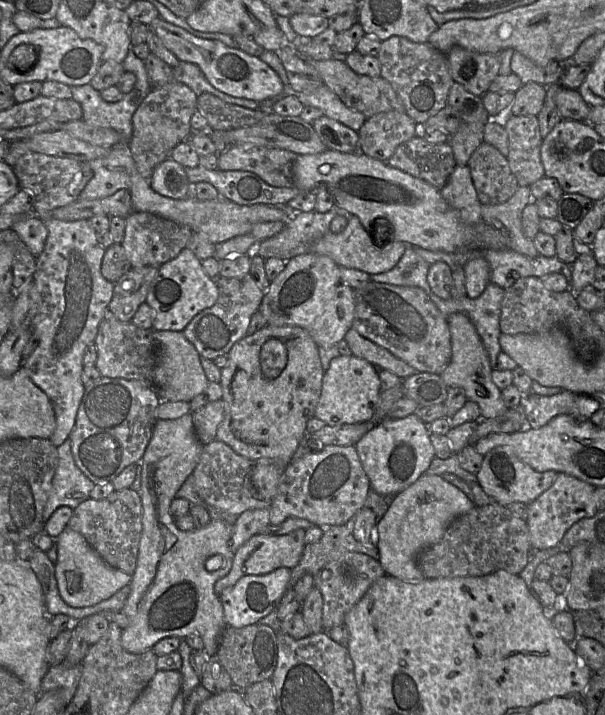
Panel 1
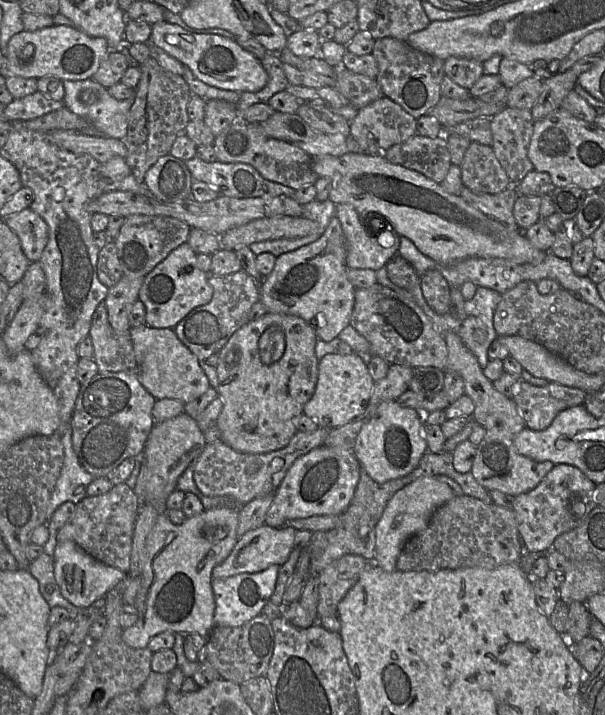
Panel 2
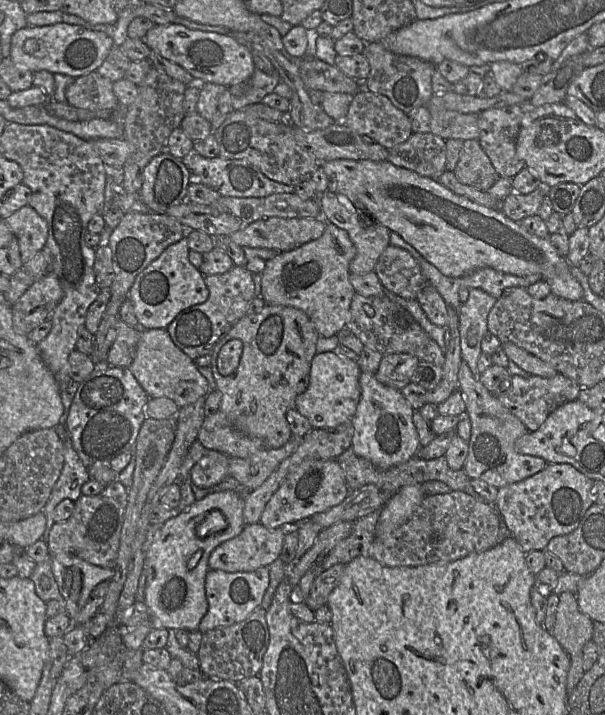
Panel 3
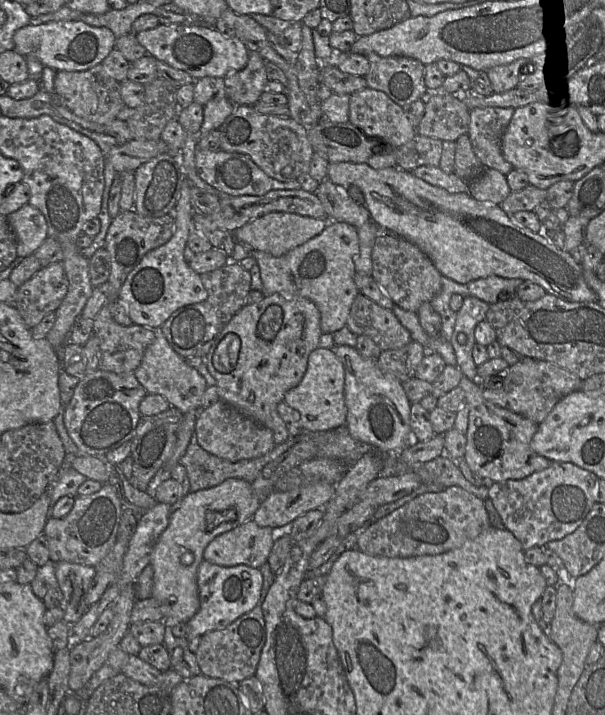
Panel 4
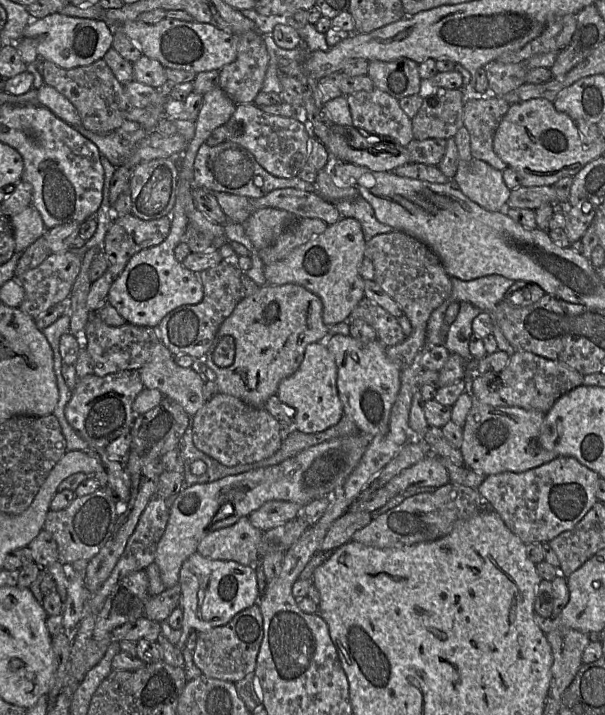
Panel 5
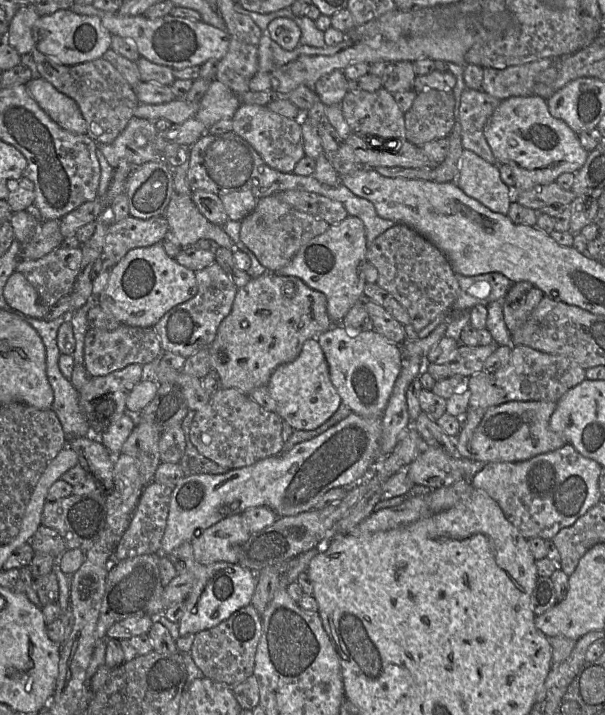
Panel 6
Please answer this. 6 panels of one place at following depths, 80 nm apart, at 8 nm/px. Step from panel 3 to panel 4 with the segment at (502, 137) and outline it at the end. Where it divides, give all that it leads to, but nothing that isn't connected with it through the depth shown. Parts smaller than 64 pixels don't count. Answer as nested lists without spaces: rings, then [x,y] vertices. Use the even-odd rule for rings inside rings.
[[[485,107],[470,110],[468,135],[473,151],[485,168],[495,169],[505,176],[514,168],[502,155],[501,143],[515,108]]]

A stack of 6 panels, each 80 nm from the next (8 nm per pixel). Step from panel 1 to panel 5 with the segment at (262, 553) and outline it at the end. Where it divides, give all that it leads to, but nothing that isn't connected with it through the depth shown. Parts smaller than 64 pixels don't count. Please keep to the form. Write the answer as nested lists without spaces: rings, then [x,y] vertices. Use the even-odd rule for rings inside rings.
[[[247,516],[241,517],[230,526],[207,532],[197,553],[211,560],[235,561],[256,568],[262,535],[263,531],[254,527]]]

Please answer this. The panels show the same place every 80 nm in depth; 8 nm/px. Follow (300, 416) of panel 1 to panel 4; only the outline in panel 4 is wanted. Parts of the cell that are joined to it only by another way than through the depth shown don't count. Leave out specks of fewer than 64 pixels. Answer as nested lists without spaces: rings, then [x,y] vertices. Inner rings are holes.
[[[274,293],[265,295],[257,303],[246,304],[226,324],[205,357],[205,364],[216,380],[220,399],[269,428],[273,433],[275,444],[282,444],[290,435],[286,424],[278,414],[277,405],[284,400],[288,390],[301,382],[307,369],[309,354],[319,347],[322,334],[320,312],[317,306],[305,297]]]

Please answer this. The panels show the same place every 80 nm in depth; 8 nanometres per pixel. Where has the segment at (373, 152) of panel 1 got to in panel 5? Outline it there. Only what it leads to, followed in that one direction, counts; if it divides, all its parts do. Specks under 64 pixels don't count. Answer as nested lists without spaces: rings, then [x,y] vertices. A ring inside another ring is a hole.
[[[374,88],[347,96],[352,125],[371,135],[381,137],[393,146],[393,142],[406,147],[413,139],[412,123],[399,105],[399,100]]]

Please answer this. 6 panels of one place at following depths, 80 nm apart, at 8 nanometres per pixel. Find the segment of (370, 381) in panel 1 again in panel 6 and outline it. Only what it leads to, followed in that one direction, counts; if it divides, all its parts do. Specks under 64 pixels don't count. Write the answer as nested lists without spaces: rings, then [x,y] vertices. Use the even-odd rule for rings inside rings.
[[[317,339],[306,340],[301,353],[294,361],[276,368],[266,387],[277,403],[278,416],[295,430],[318,428],[342,403],[330,379],[329,367]]]

